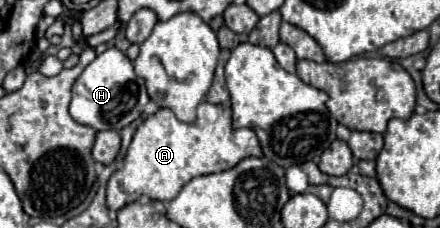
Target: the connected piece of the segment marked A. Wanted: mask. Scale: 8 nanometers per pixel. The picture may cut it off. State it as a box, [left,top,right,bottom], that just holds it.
[106,103,260,211]

